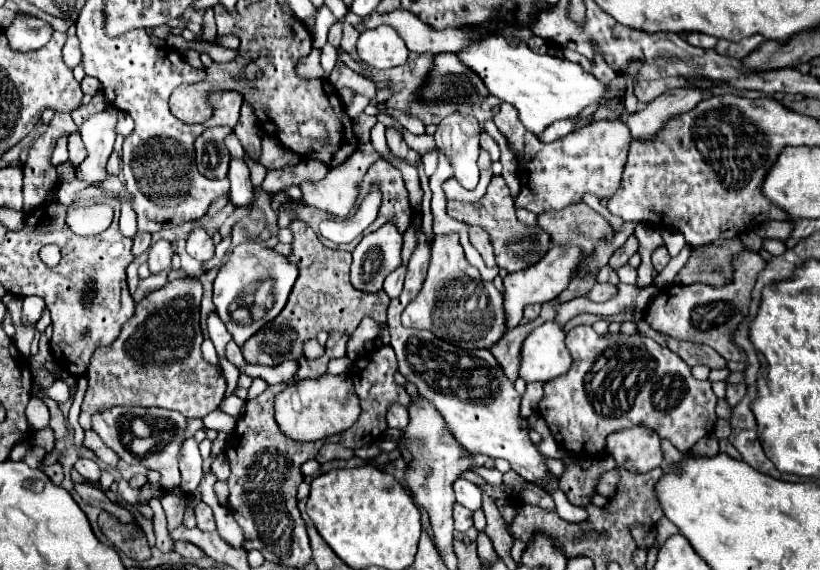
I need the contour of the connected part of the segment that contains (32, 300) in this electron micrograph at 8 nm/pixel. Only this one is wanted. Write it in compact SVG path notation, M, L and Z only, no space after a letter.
M24 297L24 307L22 307L22 319L28 323L36 323L40 319L40 313L44 309L44 301L40 297Z

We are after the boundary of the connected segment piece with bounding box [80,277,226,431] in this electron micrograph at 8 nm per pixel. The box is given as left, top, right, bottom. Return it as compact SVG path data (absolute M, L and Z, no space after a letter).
M186 277L174 279L166 283L162 289L154 291L146 299L136 305L136 313L126 325L122 327L120 337L110 347L100 347L92 355L88 367L88 389L82 401L80 411L80 425L84 431L90 427L90 417L98 411L106 411L110 407L128 405L128 407L166 407L176 409L188 419L192 417L206 417L214 411L226 393L226 379L224 375L208 365L200 355L202 345L202 331L200 331L200 299L202 299L202 283L200 277Z

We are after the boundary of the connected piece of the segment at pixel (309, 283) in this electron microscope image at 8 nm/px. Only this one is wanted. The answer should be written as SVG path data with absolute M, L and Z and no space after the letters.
M298 217L292 219L288 229L294 235L292 241L292 253L286 257L290 263L294 263L300 271L296 285L292 289L292 297L288 299L282 313L272 319L264 331L258 331L248 339L242 347L244 359L254 365L280 365L286 359L300 359L302 347L308 339L316 339L320 331L326 331L328 335L348 335L352 333L358 323L368 315L376 323L386 323L386 307L390 303L390 297L386 291L378 293L364 293L352 287L350 283L350 253L348 251L336 251L328 249L320 243L312 227L302 223Z

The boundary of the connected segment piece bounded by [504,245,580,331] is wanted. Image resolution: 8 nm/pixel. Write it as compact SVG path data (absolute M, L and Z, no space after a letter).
M554 245L534 267L526 267L522 271L506 275L506 279L504 279L504 313L506 313L508 331L520 325L522 311L526 305L536 305L536 303L542 305L542 303L554 299L556 295L560 295L560 291L568 287L570 275L574 271L574 267L578 265L578 257L580 257L578 247L556 247Z

